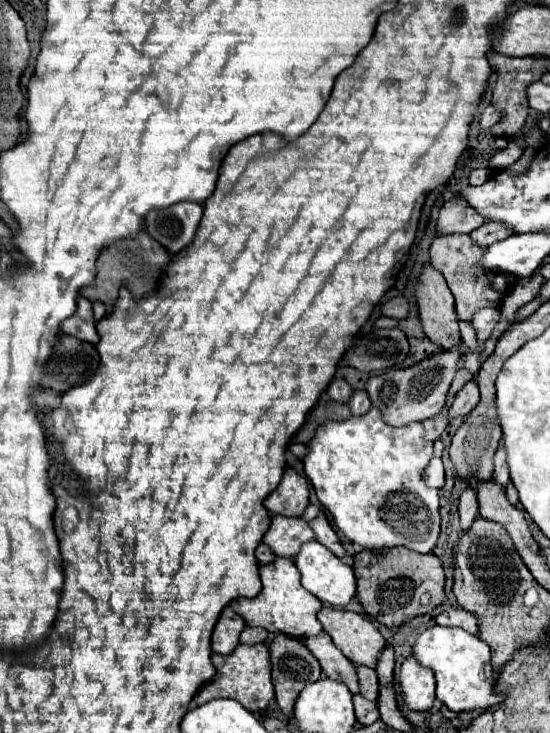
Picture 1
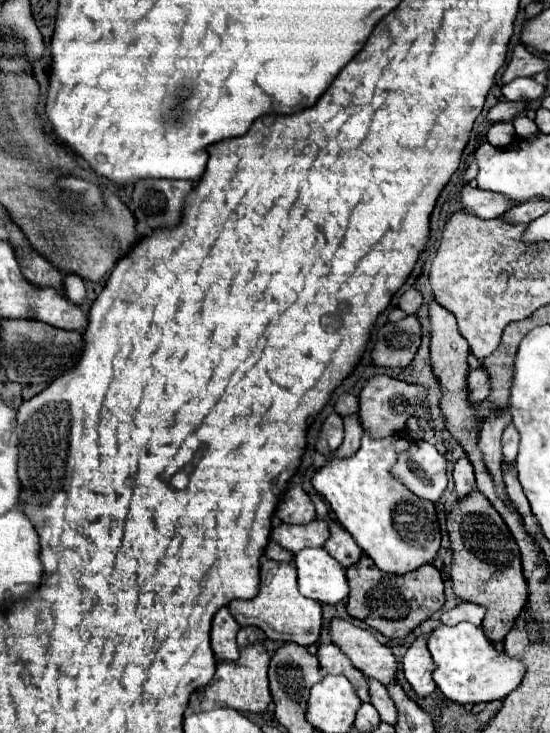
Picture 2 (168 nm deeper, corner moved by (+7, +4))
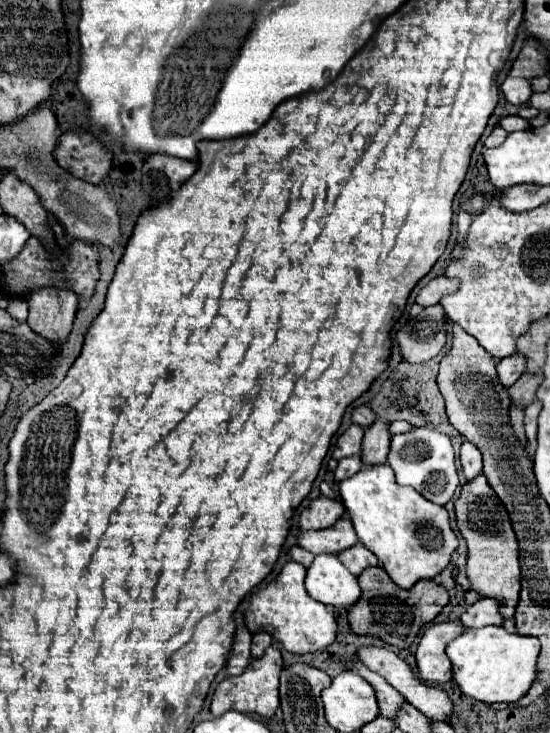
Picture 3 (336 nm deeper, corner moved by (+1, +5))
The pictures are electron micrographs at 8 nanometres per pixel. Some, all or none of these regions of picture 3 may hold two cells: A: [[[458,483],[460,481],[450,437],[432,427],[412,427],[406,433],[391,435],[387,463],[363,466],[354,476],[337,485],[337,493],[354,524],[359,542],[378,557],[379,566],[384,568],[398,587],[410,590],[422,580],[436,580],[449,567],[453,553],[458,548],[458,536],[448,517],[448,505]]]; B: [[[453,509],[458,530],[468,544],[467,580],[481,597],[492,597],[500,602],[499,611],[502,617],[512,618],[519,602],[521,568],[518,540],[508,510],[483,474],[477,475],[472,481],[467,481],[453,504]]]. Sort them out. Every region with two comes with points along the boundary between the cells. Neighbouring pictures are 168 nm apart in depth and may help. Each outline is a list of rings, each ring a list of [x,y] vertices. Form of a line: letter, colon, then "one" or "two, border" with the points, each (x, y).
A: two, border (386, 464), (393, 470), (394, 480), (398, 484), (413, 487), (431, 502), (447, 507)
B: one

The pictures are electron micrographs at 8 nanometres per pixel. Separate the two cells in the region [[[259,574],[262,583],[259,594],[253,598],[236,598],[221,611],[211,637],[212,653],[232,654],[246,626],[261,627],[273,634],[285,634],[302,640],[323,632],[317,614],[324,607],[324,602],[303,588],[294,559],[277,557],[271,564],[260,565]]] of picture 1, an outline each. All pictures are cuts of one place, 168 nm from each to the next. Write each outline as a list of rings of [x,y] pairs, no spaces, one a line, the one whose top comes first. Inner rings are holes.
[[[277,557],[271,564],[260,565],[259,574],[262,583],[259,594],[253,598],[236,598],[228,604],[243,618],[246,626],[261,627],[273,634],[285,634],[302,640],[323,632],[317,614],[324,607],[324,602],[303,588],[294,559]]]
[[[229,605],[221,611],[211,637],[212,653],[232,654],[240,643],[240,635],[246,624]]]

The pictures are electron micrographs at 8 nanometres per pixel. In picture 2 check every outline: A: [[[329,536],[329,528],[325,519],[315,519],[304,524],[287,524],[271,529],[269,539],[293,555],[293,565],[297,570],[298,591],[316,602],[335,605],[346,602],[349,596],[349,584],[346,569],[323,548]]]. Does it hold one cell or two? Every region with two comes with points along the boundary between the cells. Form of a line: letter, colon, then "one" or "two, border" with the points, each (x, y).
A: two, border (322, 547), (303, 547), (293, 555)

